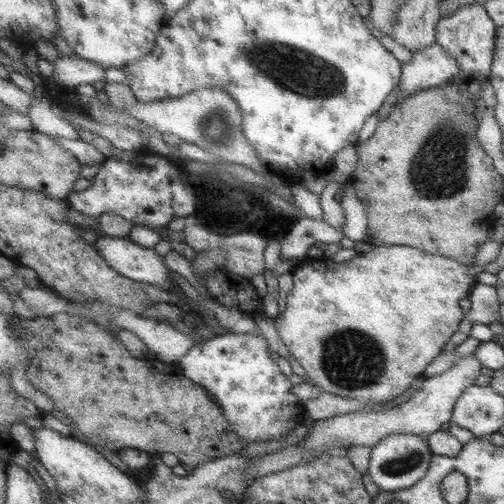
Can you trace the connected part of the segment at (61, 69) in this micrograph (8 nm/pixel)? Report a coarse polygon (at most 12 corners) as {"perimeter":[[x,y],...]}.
{"perimeter":[[76,54],[61,55],[46,76],[66,89],[106,82],[102,65]]}

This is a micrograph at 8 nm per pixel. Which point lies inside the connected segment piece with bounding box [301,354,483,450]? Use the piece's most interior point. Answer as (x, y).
(431, 408)

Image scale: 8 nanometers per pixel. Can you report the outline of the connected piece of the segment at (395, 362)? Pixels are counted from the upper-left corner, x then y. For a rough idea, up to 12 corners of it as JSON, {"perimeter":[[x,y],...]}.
{"perimeter":[[404,245],[294,266],[280,340],[386,404],[444,350],[471,266]]}

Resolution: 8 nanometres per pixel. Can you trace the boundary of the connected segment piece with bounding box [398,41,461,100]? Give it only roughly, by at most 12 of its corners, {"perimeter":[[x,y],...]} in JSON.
{"perimeter":[[436,41],[401,67],[399,100],[461,72]]}

